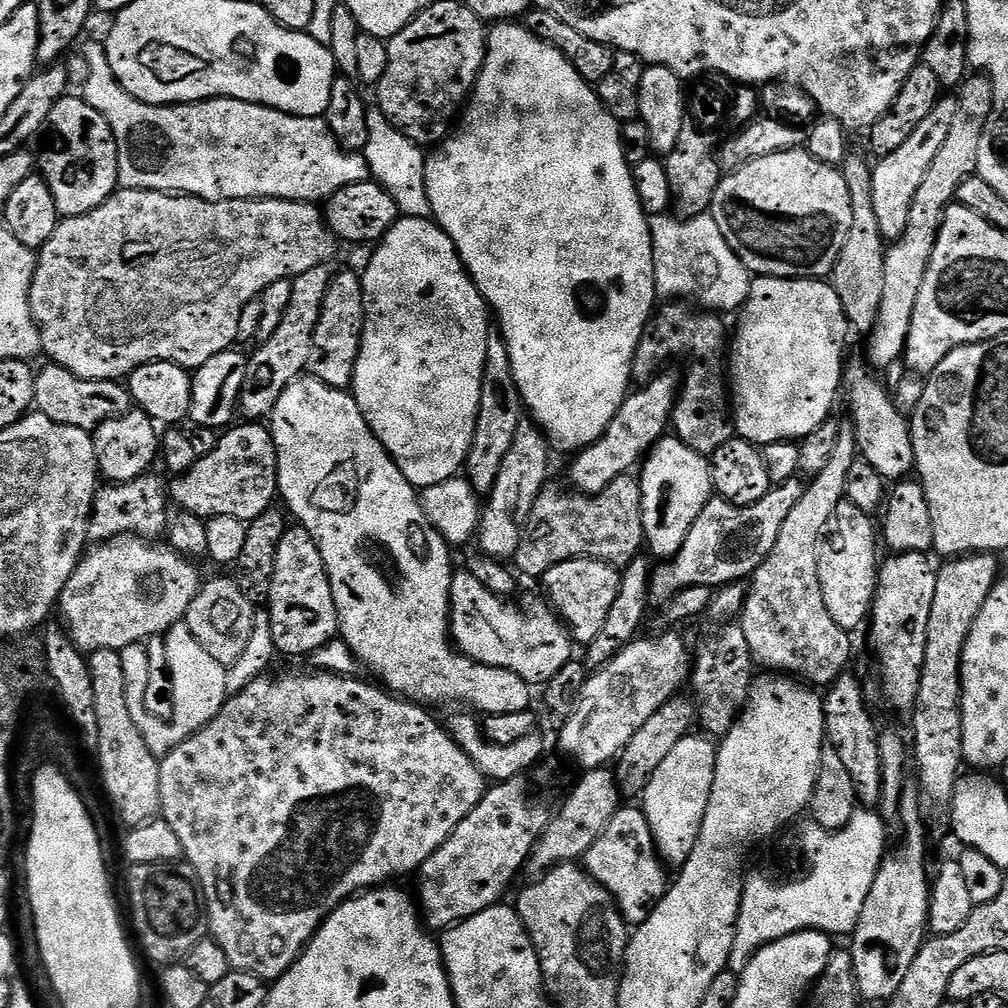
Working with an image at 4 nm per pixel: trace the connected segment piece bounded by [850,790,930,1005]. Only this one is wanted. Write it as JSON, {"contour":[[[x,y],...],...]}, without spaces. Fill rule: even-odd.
{"contour":[[[905,791],[904,796],[900,800],[900,815],[898,824],[904,827],[904,845],[887,853],[884,861],[880,863],[878,874],[874,878],[874,886],[870,886],[870,894],[866,898],[865,904],[862,906],[862,914],[858,914],[858,926],[850,933],[850,951],[852,953],[852,973],[856,979],[856,990],[861,1001],[869,1000],[872,1004],[883,1005],[885,1002],[892,1000],[894,994],[898,994],[898,986],[902,986],[902,981],[906,978],[907,972],[910,970],[910,962],[914,962],[914,958],[918,954],[918,950],[924,944],[926,933],[928,932],[928,894],[930,891],[930,868],[928,872],[928,832],[924,829],[924,816],[920,813],[922,809],[922,801],[915,791]]]}

